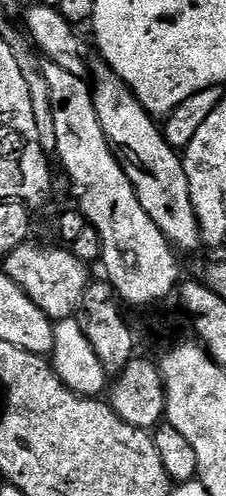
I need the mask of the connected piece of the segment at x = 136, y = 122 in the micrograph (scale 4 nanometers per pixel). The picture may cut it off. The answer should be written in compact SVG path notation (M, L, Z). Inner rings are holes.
M94 58L90 64L90 76L94 109L100 118L100 126L114 150L114 157L120 161L132 182L140 206L144 206L148 218L156 222L175 249L199 247L198 219L192 206L182 156L162 135L155 117L144 110L142 103L134 97L133 90L106 65L105 60Z

